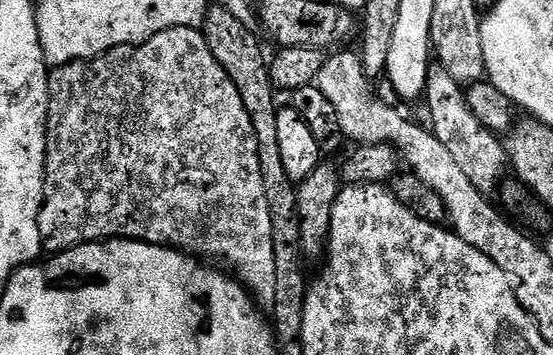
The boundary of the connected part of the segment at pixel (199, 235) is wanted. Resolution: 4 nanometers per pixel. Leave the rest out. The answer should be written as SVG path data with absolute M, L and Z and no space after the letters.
M198 27L193 28L170 28L153 38L149 38L143 44L130 44L109 50L103 56L96 56L93 60L84 60L74 64L62 64L60 68L51 68L48 75L48 120L47 120L47 173L45 174L45 190L43 191L43 205L39 211L39 229L43 239L44 249L48 253L58 254L66 252L68 248L76 248L79 244L94 244L108 240L140 240L143 244L159 244L162 248L174 248L192 258L198 258L203 262L215 262L211 260L224 260L230 271L237 277L239 284L253 294L253 300L260 309L274 309L277 298L277 262L273 254L273 219L270 217L269 202L265 198L265 188L262 185L261 163L258 157L257 134L254 132L253 122L250 120L249 111L238 94L238 88L230 80L219 62L209 50L209 44Z

